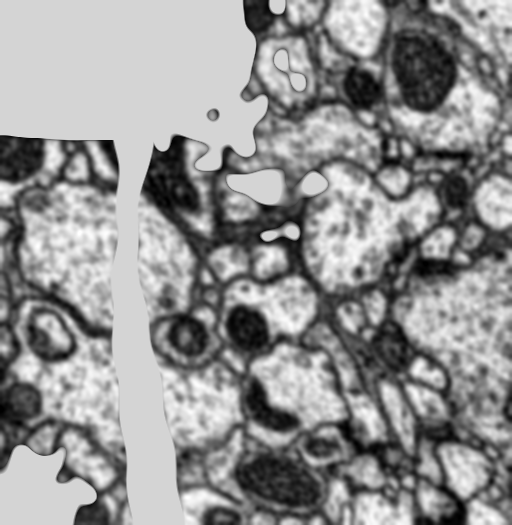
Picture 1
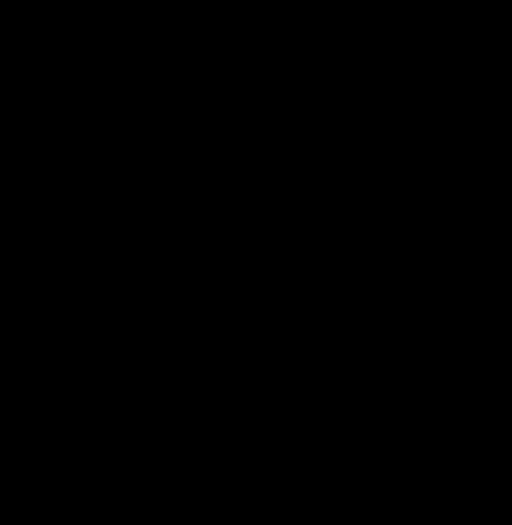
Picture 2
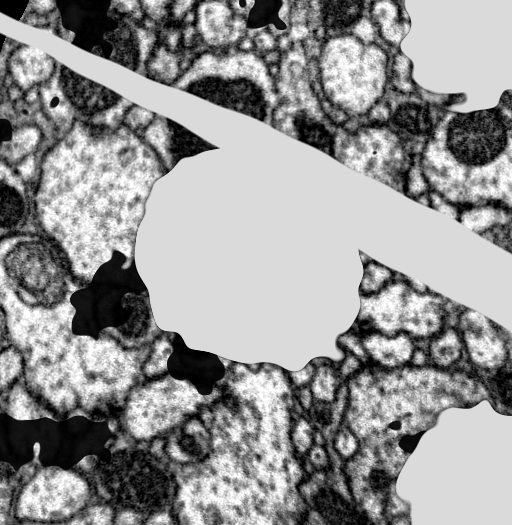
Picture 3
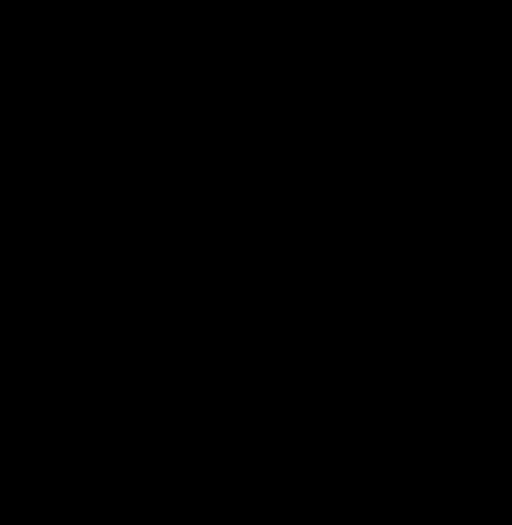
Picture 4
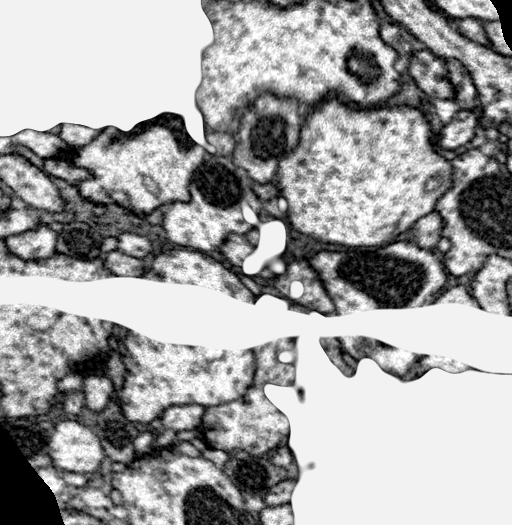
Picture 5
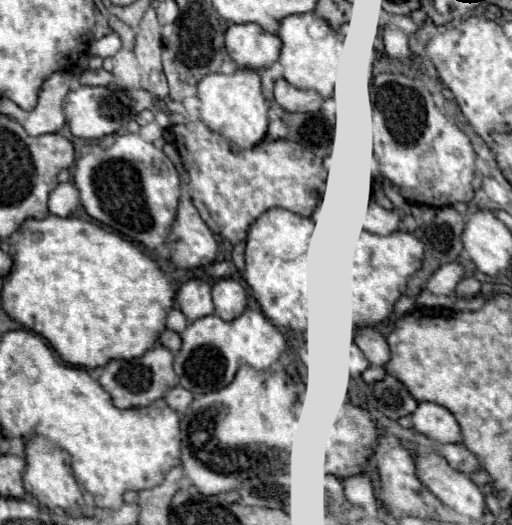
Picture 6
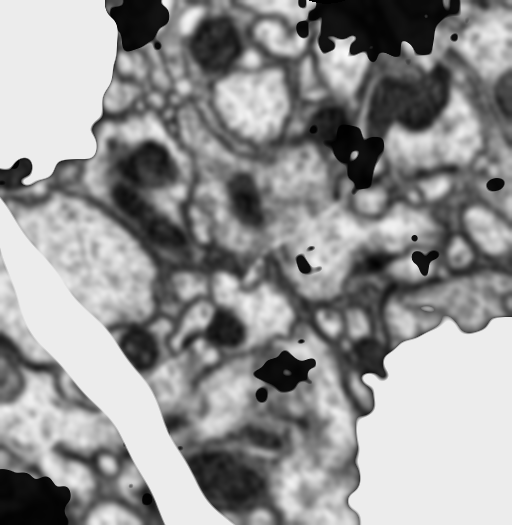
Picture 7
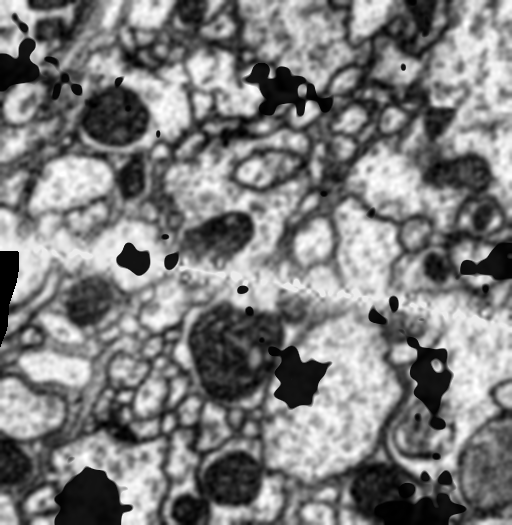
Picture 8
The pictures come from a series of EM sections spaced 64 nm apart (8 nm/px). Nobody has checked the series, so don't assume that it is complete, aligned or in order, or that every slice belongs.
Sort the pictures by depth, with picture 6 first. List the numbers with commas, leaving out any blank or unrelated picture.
6, 5, 1, 7, 3, 8

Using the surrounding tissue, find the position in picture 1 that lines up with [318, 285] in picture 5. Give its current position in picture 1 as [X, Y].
[213, 191]

